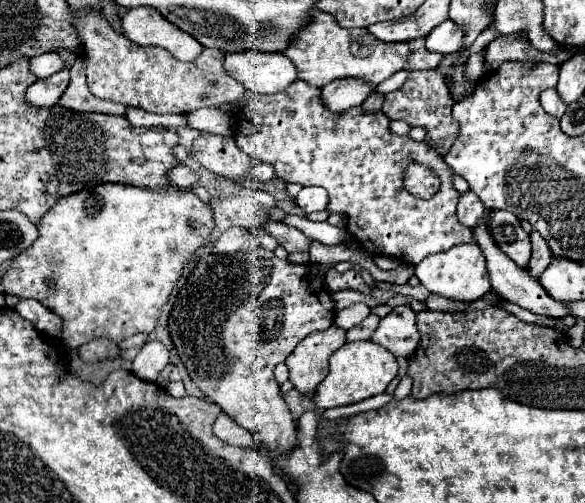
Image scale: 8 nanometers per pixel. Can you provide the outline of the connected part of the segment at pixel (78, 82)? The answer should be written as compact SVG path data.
M76 58L74 66L70 68L70 84L68 84L66 92L62 94L62 98L58 100L58 104L62 104L62 108L70 108L74 112L124 116L126 106L116 104L116 102L108 102L108 100L100 100L94 94L90 94L90 90L86 86L86 74L84 74L82 66L84 66L82 60Z

